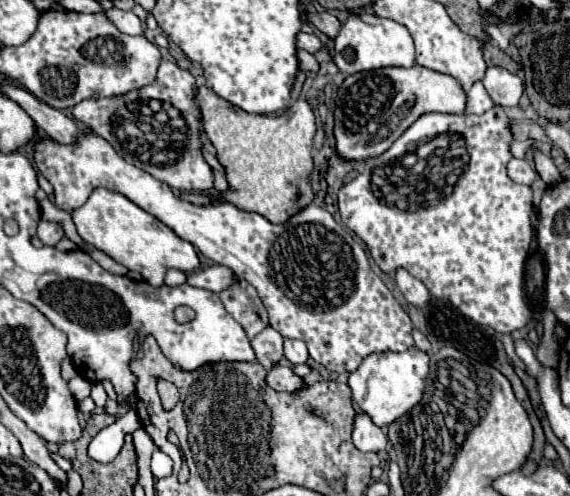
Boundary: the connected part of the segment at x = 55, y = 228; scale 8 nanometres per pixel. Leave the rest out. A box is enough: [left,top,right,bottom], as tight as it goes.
[37,219,63,246]

